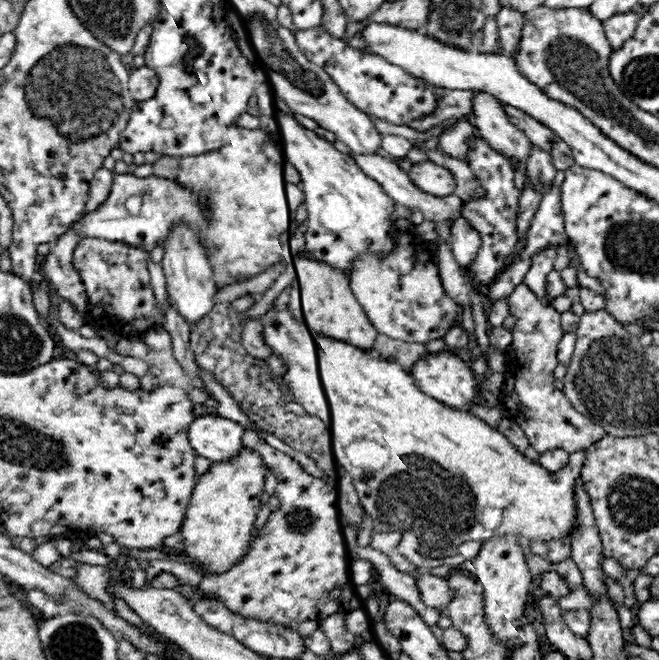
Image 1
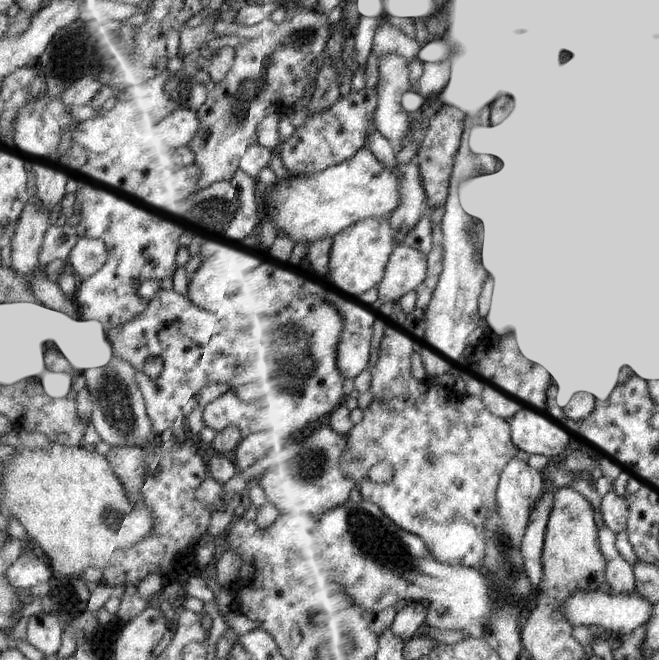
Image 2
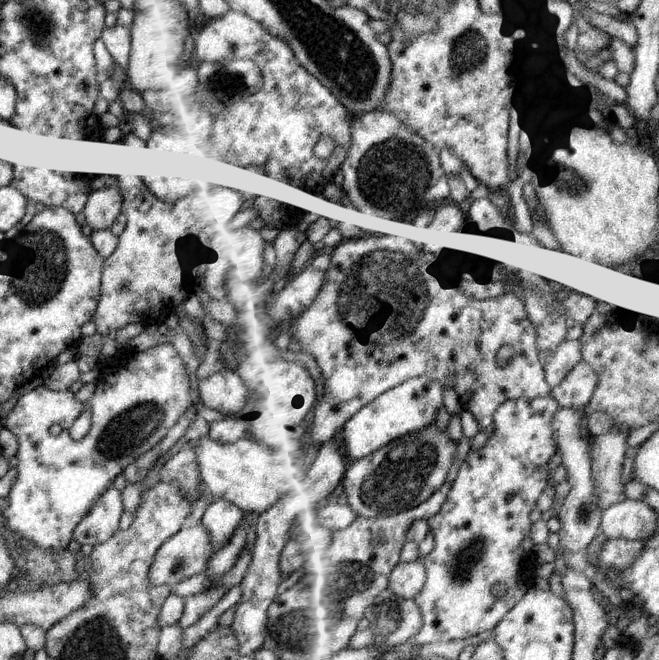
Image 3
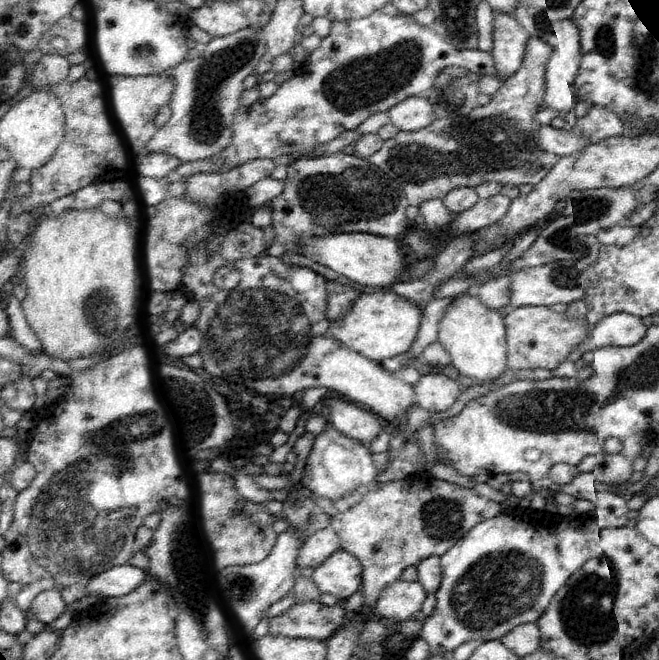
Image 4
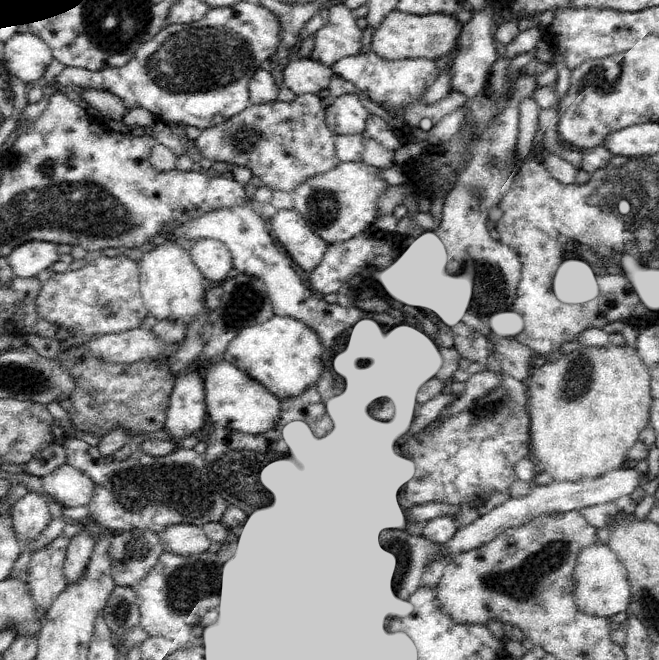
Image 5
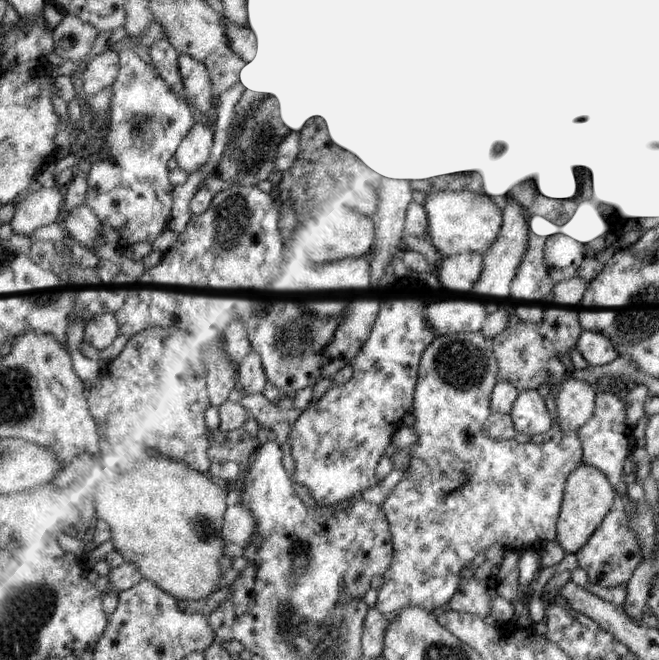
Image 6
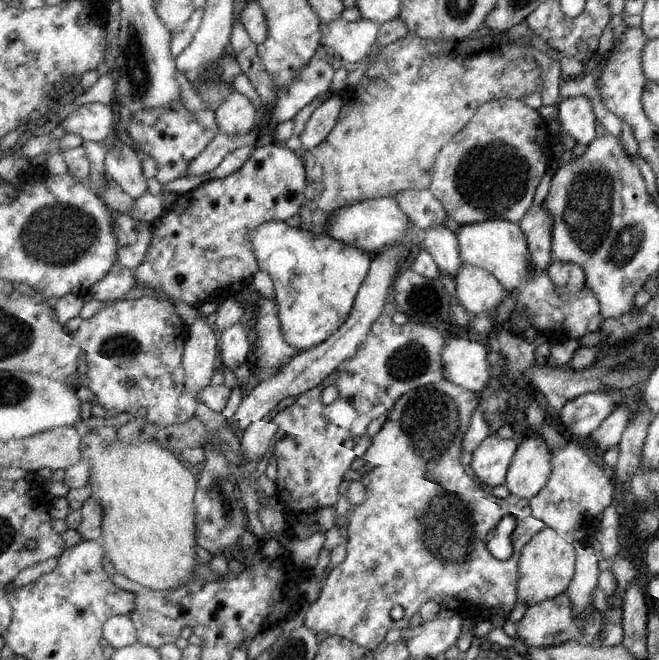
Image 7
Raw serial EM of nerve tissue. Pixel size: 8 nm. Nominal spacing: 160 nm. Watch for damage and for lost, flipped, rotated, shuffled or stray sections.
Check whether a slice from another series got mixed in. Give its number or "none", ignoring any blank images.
1

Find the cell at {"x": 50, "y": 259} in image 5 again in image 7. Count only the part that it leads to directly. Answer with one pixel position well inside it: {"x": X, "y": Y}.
{"x": 577, "y": 118}

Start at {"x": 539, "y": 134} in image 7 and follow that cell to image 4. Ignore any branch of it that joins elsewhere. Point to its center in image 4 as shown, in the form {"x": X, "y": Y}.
{"x": 540, "y": 339}

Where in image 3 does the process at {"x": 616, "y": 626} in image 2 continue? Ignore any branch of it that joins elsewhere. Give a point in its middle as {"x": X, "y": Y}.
{"x": 337, "y": 45}

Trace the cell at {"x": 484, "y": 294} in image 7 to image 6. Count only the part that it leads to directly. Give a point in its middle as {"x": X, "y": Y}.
{"x": 461, "y": 274}

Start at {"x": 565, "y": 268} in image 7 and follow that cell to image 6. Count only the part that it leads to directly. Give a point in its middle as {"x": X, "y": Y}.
{"x": 565, "y": 252}

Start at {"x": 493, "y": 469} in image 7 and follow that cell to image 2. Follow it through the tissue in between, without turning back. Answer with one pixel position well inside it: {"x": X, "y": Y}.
{"x": 535, "y": 431}

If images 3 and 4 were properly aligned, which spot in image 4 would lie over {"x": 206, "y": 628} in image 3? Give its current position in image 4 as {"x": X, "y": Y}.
{"x": 596, "y": 182}

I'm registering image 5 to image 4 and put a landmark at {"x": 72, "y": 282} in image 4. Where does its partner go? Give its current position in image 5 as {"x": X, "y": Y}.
{"x": 595, "y": 439}

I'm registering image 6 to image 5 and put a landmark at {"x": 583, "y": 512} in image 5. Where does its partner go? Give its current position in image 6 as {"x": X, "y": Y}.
{"x": 55, "y": 479}

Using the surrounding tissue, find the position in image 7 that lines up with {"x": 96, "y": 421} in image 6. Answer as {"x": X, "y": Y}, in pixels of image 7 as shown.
{"x": 91, "y": 376}

